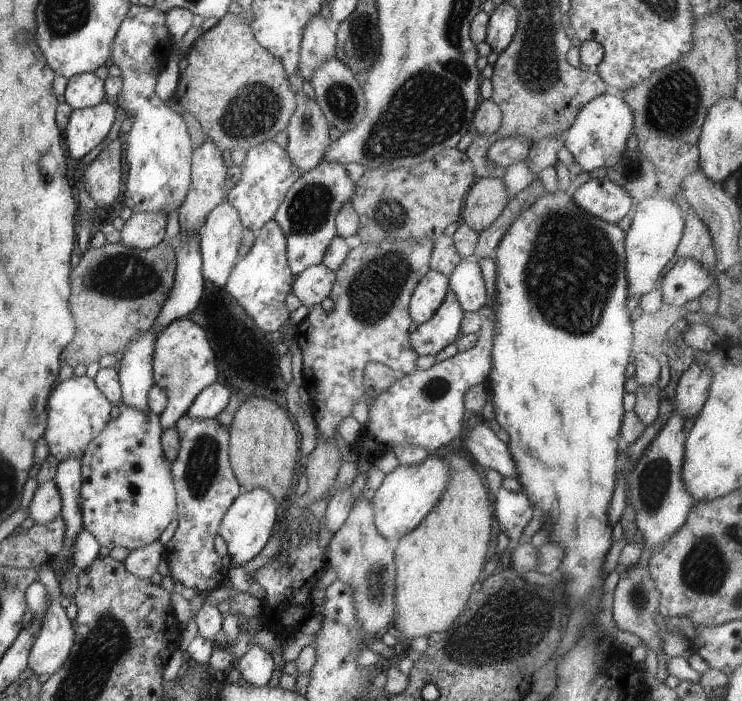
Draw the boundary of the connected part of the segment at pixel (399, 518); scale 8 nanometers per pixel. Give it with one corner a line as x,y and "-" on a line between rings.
436,453
428,455
417,466
397,466
391,472
385,474
381,485
370,494
371,506
373,506
373,524
377,532
383,538
395,538
399,540
415,528
416,524
437,504
447,480
449,480
449,468
443,464
443,460

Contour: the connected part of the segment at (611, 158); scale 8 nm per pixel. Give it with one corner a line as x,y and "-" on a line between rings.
604,93
592,98
579,109
573,124
564,133
562,144
583,171
613,166
621,155
633,128
633,113
623,99

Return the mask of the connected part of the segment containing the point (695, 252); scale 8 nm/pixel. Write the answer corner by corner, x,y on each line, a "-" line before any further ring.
684,206
684,213
684,228
674,255
677,258
693,258
707,270
713,271
715,249
711,233
707,230
707,226
701,222
701,218
691,210
691,207

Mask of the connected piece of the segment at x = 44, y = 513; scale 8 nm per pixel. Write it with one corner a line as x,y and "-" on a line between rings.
53,479
38,486
32,495
27,514
35,524
47,524
61,512
61,496

